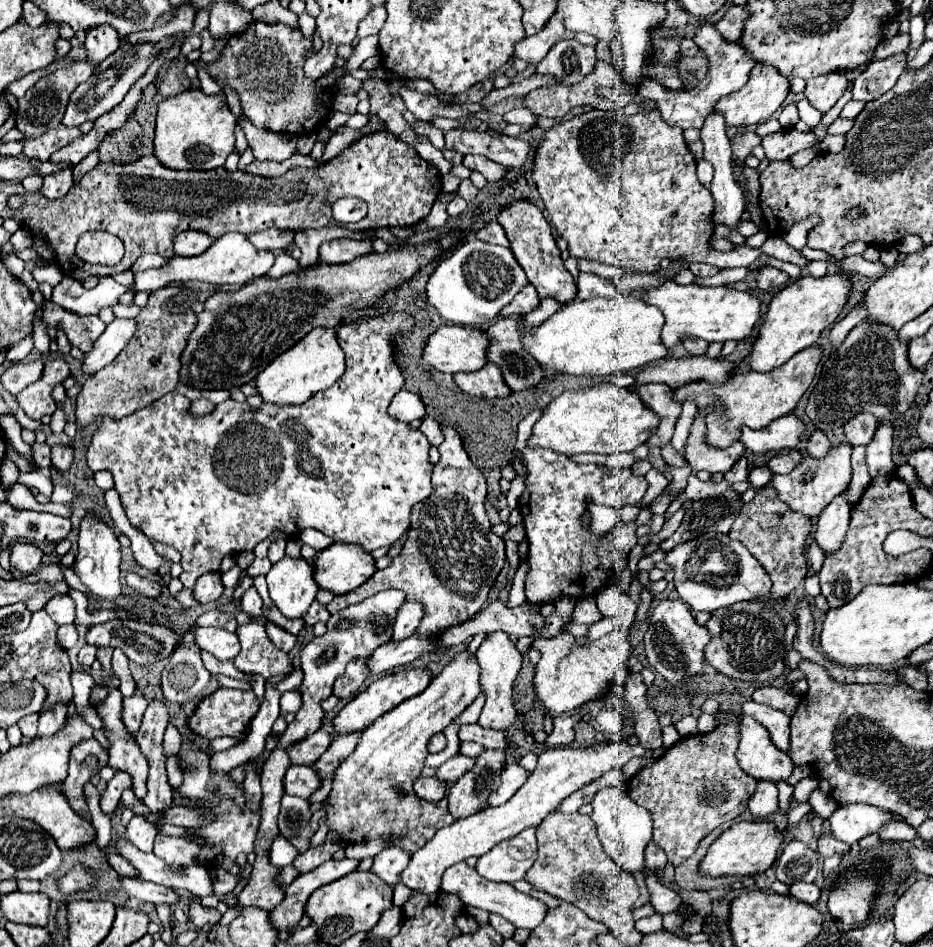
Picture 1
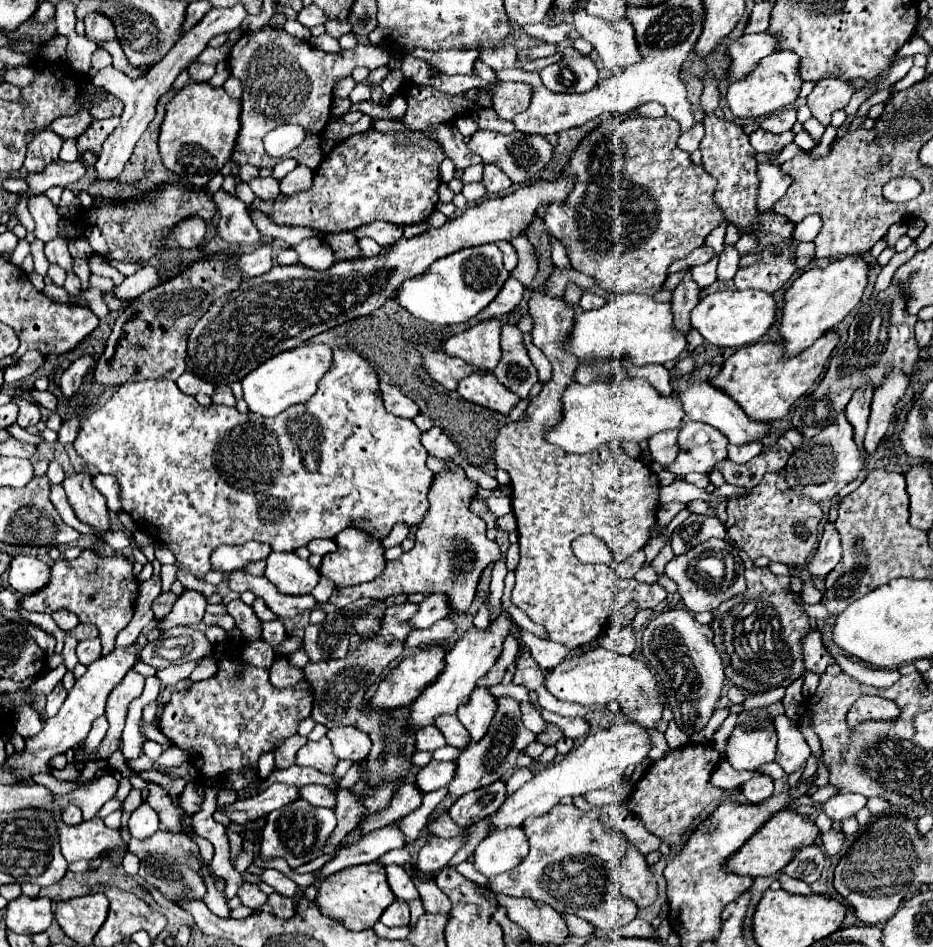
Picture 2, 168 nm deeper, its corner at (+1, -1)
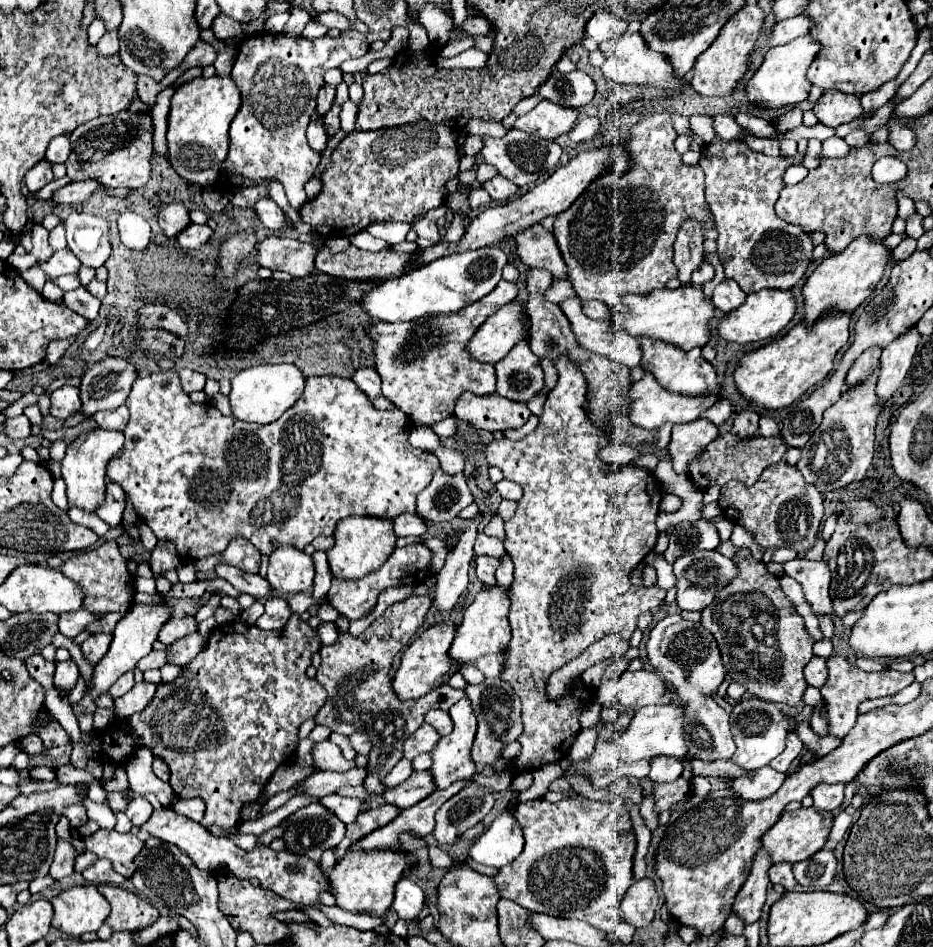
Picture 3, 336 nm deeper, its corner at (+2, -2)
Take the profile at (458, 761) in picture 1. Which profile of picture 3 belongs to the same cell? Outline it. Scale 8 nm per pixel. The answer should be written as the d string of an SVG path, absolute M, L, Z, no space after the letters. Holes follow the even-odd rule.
M424 770L424 772L414 772L406 782L402 782L396 788L386 790L386 794L382 794L382 798L388 804L394 804L398 808L410 808L416 802L424 800L428 794L434 792L434 780L432 776Z

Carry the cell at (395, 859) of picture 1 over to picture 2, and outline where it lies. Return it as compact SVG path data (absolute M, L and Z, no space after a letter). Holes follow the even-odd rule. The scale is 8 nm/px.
M391 865L391 867L387 867L387 883L389 883L391 891L395 893L395 897L401 899L401 901L409 901L409 899L419 897L417 889L415 889L415 883L407 875L407 871L405 871L403 865Z

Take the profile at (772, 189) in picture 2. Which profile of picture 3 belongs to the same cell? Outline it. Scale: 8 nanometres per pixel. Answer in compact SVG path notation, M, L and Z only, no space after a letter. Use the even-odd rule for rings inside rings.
M802 164L790 166L790 168L786 170L786 174L784 174L784 182L786 182L786 184L798 184L798 182L804 180L806 176L808 176L808 168L806 168L806 166L802 166Z

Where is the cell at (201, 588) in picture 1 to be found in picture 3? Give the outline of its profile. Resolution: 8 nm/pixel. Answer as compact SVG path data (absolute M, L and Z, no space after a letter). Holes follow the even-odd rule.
M170 618L170 620L162 626L162 630L160 630L160 634L158 634L158 640L168 646L168 644L174 644L176 640L180 640L180 638L192 634L192 632L196 632L196 622L194 622L194 618L182 618L182 620Z

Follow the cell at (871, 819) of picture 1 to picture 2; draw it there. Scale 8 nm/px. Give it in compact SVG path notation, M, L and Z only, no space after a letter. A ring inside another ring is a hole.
M847 793L847 795L833 795L829 801L823 803L823 811L833 819L833 823L841 823L853 815L857 815L863 805L867 805L867 797Z

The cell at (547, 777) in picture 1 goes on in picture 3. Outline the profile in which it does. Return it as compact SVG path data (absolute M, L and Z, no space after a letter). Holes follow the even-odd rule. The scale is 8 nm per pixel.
M678 702L674 704L658 704L658 706L644 706L640 710L636 710L628 730L614 742L596 742L596 750L594 754L584 760L584 762L576 762L570 772L580 772L588 778L602 776L604 770L608 770L612 764L616 762L638 762L644 758L654 758L658 754L666 754L666 756L684 756L686 754L686 742L684 742L684 734L682 734L682 724L684 724L684 706Z

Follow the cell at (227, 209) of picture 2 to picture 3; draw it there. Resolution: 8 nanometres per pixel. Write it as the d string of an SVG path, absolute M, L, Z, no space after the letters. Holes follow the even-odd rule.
M186 226L186 230L182 230L182 234L178 234L176 240L184 248L200 248L208 242L210 234L212 230L208 226Z

